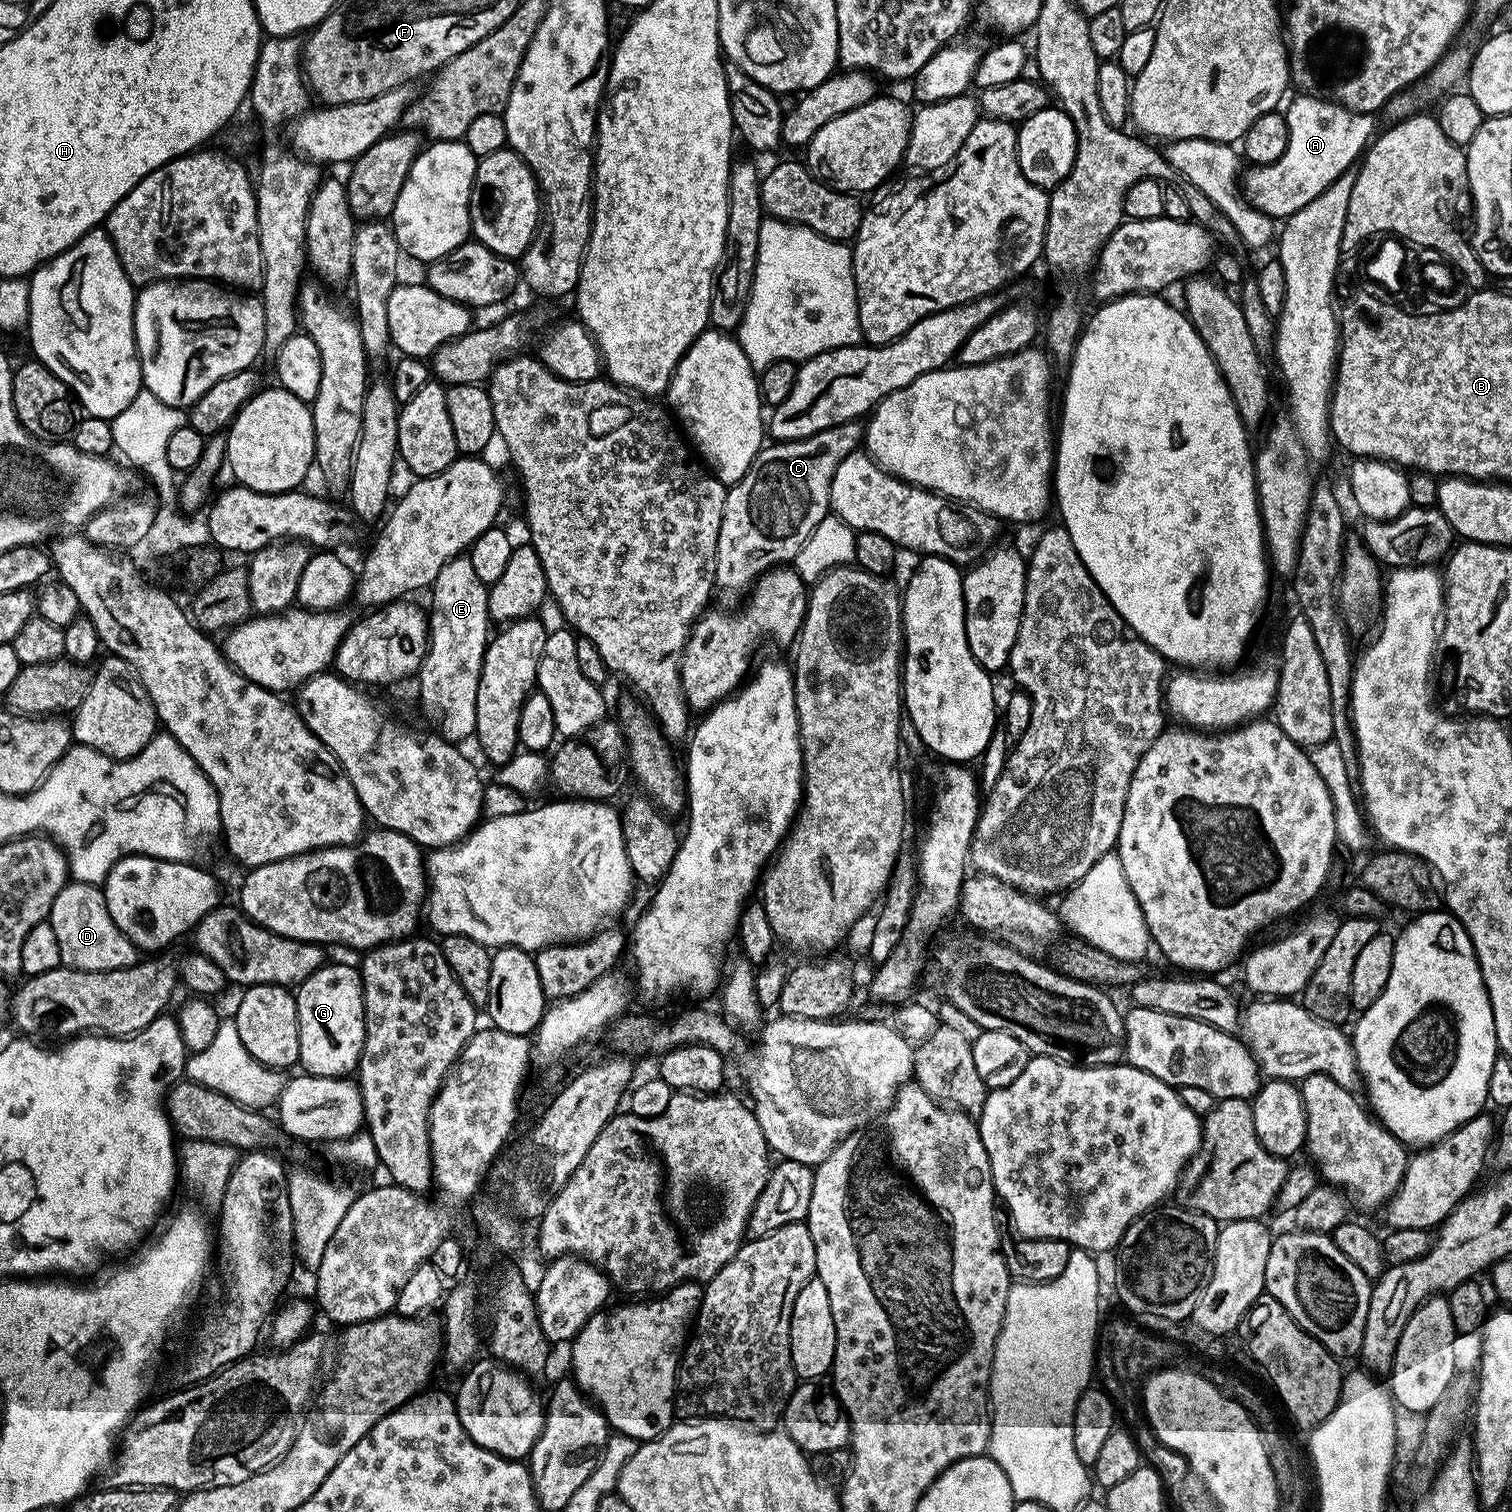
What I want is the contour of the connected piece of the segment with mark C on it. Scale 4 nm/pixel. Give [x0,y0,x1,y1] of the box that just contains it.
[715,420,865,596]

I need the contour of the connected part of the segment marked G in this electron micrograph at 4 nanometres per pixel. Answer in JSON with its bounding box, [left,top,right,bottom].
[294,963,364,1077]

